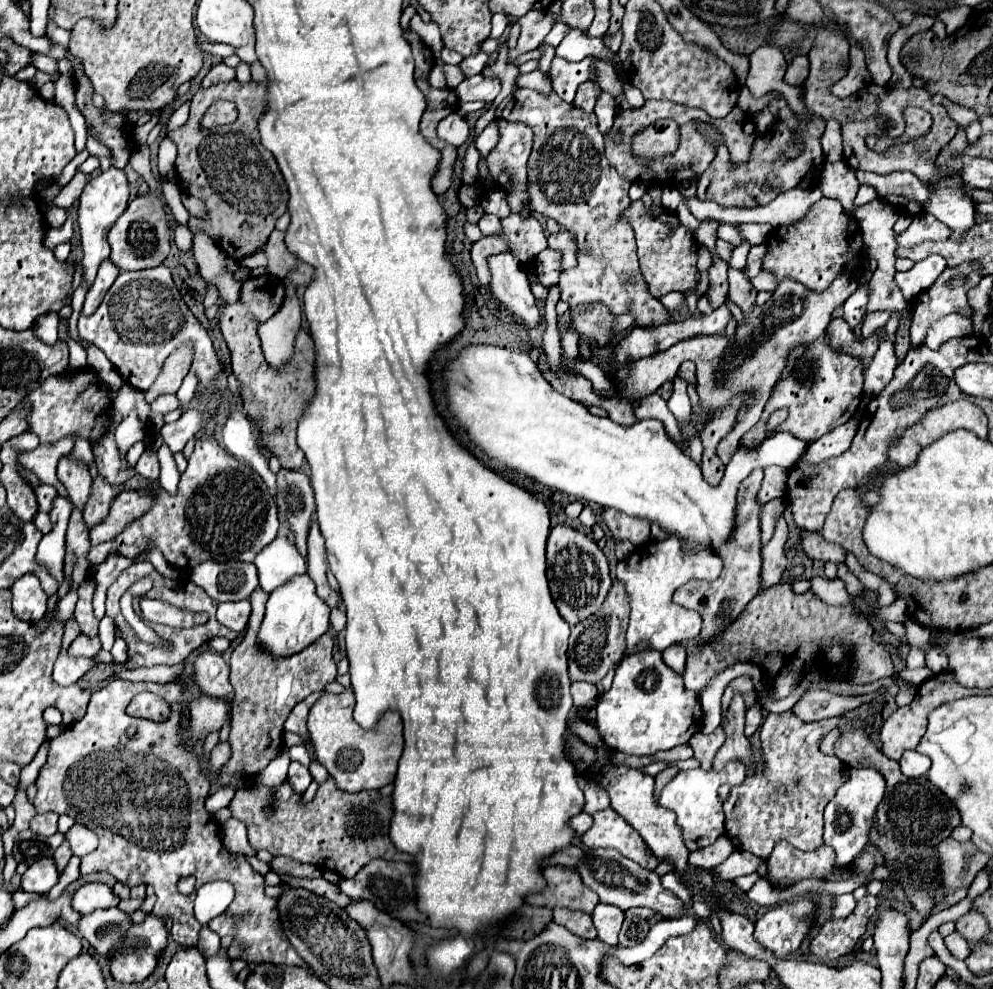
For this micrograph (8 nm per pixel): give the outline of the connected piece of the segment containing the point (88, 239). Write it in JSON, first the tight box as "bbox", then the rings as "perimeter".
{"bbox":[79,168,129,284],"perimeter":[[[109,168],[97,178],[93,178],[85,190],[79,196],[79,232],[83,242],[83,266],[85,266],[85,280],[87,284],[93,284],[93,278],[97,274],[99,264],[109,256],[109,244],[107,244],[107,232],[117,222],[117,218],[125,212],[129,202],[129,182],[125,178],[123,170]]]}

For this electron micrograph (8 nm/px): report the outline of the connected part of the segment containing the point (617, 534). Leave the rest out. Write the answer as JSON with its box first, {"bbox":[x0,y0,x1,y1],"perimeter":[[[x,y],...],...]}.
{"bbox":[603,510,651,546],"perimeter":[[[603,510],[603,518],[615,540],[629,540],[635,546],[649,540],[649,528],[651,528],[649,520],[629,518],[619,510]]]}

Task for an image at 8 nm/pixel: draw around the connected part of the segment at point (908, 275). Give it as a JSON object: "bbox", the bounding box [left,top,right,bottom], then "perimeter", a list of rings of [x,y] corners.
{"bbox":[895,254,945,300],"perimeter":[[[932,254],[917,262],[907,272],[897,272],[895,282],[901,286],[907,300],[913,300],[921,290],[927,290],[933,286],[933,282],[939,278],[939,274],[945,270],[945,260],[938,254]]]}

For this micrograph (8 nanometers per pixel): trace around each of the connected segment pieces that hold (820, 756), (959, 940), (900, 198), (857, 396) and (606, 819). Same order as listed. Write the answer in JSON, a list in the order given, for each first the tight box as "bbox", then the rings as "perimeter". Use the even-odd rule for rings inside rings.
[{"bbox":[723,712,849,860],"perimeter":[[[793,712],[769,714],[765,718],[765,724],[761,726],[761,768],[749,770],[743,784],[735,786],[729,800],[723,804],[725,834],[737,850],[747,850],[767,860],[773,852],[773,846],[781,840],[805,852],[823,846],[823,808],[849,776],[849,768],[841,760],[837,760],[835,756],[827,756],[819,750],[821,736],[827,734],[831,728],[839,728],[839,718],[819,720],[811,724],[801,722],[797,716],[793,716]]]},{"bbox":[945,932,971,960],"perimeter":[[[959,932],[949,934],[949,936],[945,938],[945,946],[947,946],[947,950],[949,950],[955,958],[959,958],[959,960],[965,960],[965,958],[971,954],[971,944],[969,944]]]},{"bbox":[855,170,929,214],"perimeter":[[[855,170],[855,178],[863,184],[871,184],[879,198],[889,202],[899,214],[919,214],[921,206],[929,200],[927,186],[913,172],[873,174]]]},{"bbox":[739,334,863,450],"perimeter":[[[827,334],[815,338],[809,344],[795,346],[793,350],[789,350],[787,366],[781,372],[777,384],[773,386],[771,398],[765,404],[761,420],[749,432],[745,432],[741,436],[739,444],[743,448],[751,450],[751,448],[757,448],[769,436],[765,424],[767,424],[769,414],[773,410],[777,410],[777,388],[811,388],[811,390],[807,390],[805,394],[799,394],[799,396],[789,396],[785,400],[783,406],[789,410],[789,416],[775,432],[789,432],[789,434],[793,434],[793,436],[797,436],[801,440],[807,440],[807,442],[819,440],[823,434],[835,430],[841,422],[845,424],[855,414],[855,410],[857,410],[857,406],[861,402],[861,396],[863,396],[861,370],[863,370],[863,364],[855,356],[835,350],[831,346]],[[801,384],[805,384],[805,386],[801,386]]]},{"bbox":[581,808,661,870],"perimeter":[[[611,808],[593,814],[593,826],[581,836],[581,842],[587,848],[617,848],[645,870],[655,870],[661,862],[661,858],[647,848],[643,838]]]}]

